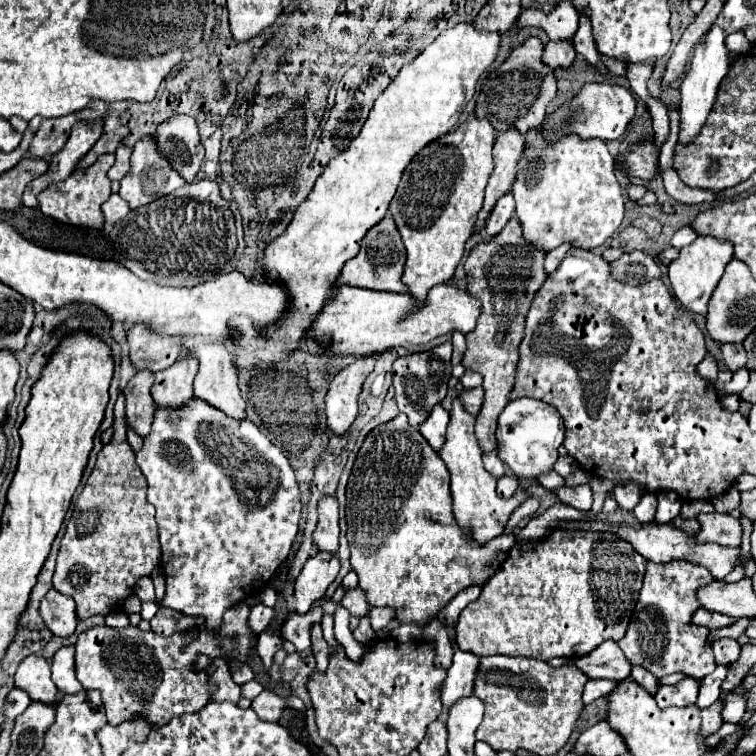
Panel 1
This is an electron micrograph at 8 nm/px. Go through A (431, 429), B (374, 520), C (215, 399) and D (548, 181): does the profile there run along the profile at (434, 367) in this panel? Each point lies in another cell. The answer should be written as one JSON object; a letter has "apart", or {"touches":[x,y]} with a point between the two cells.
{"A":{"touches":[428,415]},"B":{"touches":[408,421]},"C":"apart","D":"apart"}

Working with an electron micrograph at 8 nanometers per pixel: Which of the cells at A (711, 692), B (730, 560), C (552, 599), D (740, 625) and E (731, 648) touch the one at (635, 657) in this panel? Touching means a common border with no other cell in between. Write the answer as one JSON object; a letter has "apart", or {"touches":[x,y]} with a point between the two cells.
{"A":{"touches":[708,673]},"B":{"touches":[687,561]},"C":{"touches":[635,602]},"D":{"touches":[709,637]},"E":{"touches":[713,655]}}

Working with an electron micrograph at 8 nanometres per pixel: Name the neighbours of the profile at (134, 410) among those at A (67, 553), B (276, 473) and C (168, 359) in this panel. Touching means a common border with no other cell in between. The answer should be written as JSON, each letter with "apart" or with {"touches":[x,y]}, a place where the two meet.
{"A":{"touches":[124,407]},"B":{"touches":[152,423]},"C":{"touches":[146,369]}}

